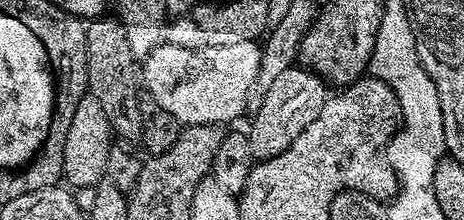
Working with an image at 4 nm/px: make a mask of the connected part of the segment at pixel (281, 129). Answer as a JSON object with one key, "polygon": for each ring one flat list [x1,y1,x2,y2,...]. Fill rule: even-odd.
{"polygon":[[294,67,283,71,260,94,261,106,253,117,253,122,247,128,249,146,257,161,266,161,291,147,295,138,302,133,303,127,308,127,323,111,323,103,327,99,326,82,317,74,304,67]]}

